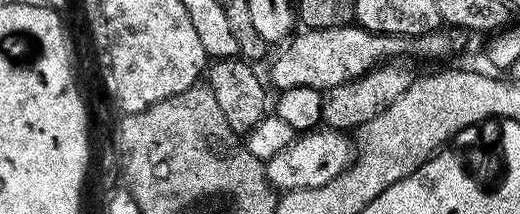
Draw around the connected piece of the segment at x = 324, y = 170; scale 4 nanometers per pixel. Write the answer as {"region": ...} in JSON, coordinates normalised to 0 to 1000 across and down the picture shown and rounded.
{"region":[[[629,593],[587,617],[571,636],[560,678],[552,678],[535,724],[508,757],[512,836],[525,883],[546,902],[567,902],[571,883],[602,883],[635,855],[658,799],[665,799],[681,748],[681,659],[667,617]]]}

